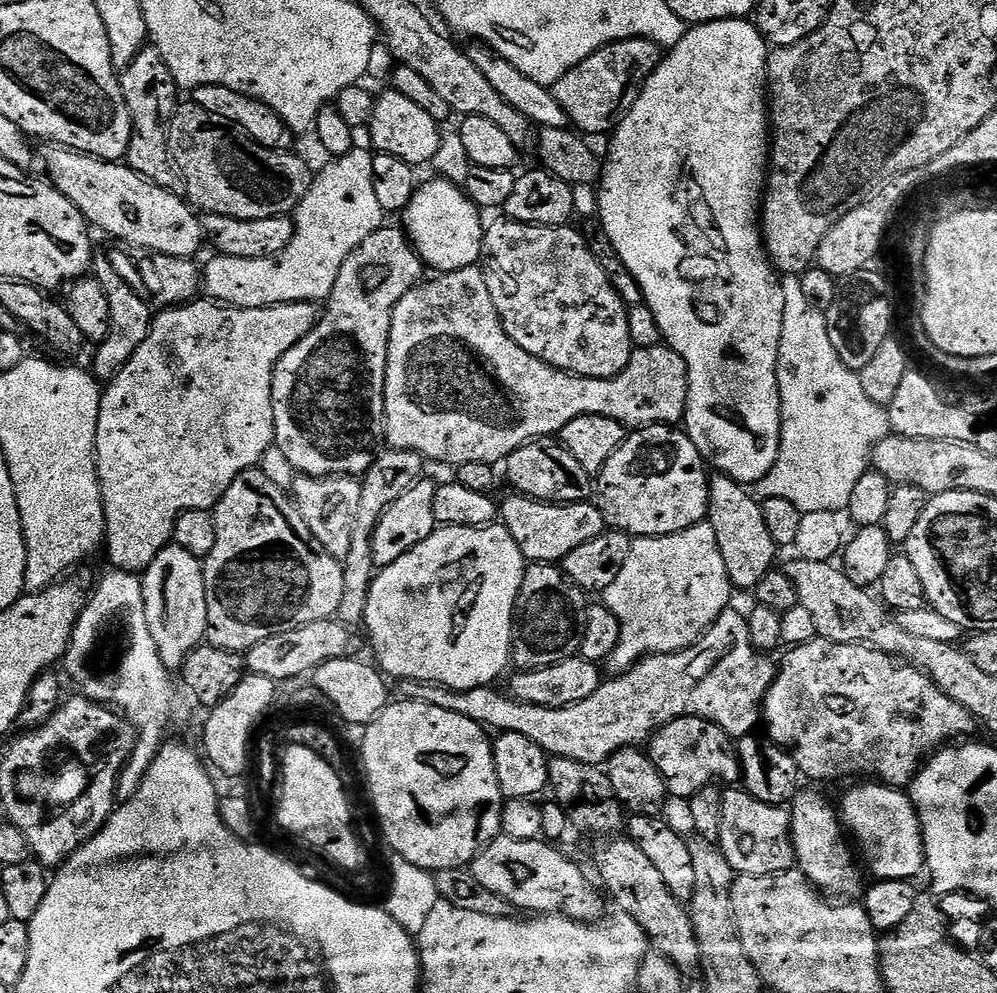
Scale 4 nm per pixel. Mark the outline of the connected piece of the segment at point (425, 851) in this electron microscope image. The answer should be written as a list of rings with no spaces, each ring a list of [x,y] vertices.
[[[403,698],[389,703],[387,708],[380,711],[380,715],[363,729],[364,745],[360,752],[364,755],[364,772],[368,775],[368,792],[372,795],[372,804],[376,807],[376,816],[380,819],[380,828],[388,839],[388,844],[395,855],[401,856],[406,862],[424,868],[425,871],[435,874],[447,868],[468,868],[476,855],[497,836],[501,835],[504,822],[505,798],[498,786],[498,774],[494,770],[494,754],[492,740],[484,725],[466,718],[462,714],[454,714],[450,710],[442,710],[442,706],[430,706],[426,702],[405,700]]]

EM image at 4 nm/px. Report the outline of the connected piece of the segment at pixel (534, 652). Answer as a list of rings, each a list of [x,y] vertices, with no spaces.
[[[529,563],[524,569],[520,596],[516,599],[511,663],[517,664],[517,669],[533,672],[580,655],[589,607],[590,600],[584,589],[564,575],[563,567]]]

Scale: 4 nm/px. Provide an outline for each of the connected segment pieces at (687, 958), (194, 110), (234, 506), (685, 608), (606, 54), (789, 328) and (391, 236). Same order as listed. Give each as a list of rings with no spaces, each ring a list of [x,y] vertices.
[[[608,838],[596,848],[596,872],[600,875],[599,883],[603,891],[616,899],[615,907],[621,912],[630,914],[638,926],[648,935],[649,945],[655,951],[666,954],[682,970],[699,969],[700,943],[692,925],[689,909],[662,882],[662,874],[650,863],[650,858],[634,846],[627,838]]]
[[[191,102],[177,107],[168,137],[172,161],[184,179],[189,205],[210,216],[257,220],[295,213],[314,179],[313,169],[308,169],[307,162],[295,151],[270,150],[237,124],[209,114]]]
[[[259,466],[248,468],[242,474],[238,474],[238,478],[234,478],[230,490],[226,490],[224,497],[216,503],[214,515],[218,526],[218,538],[214,541],[214,550],[210,550],[210,554],[202,560],[206,582],[206,606],[208,607],[207,643],[213,644],[215,648],[244,654],[248,649],[258,646],[258,642],[263,642],[264,639],[274,634],[286,634],[286,630],[298,630],[298,626],[310,626],[310,622],[331,620],[339,613],[344,593],[343,563],[335,560],[326,550],[326,546],[322,546],[322,542],[318,542],[318,538],[310,534],[310,526],[306,526],[306,518],[302,518],[300,507],[296,505],[295,499],[268,478]]]
[[[708,523],[672,536],[633,539],[625,568],[602,594],[602,602],[620,623],[620,641],[606,662],[609,673],[627,672],[646,656],[689,648],[729,607],[732,595],[732,579]]]
[[[616,40],[558,78],[558,82],[551,85],[552,93],[554,98],[558,98],[558,106],[568,112],[573,129],[589,137],[600,136],[603,132],[611,134],[626,114],[630,114],[634,102],[638,102],[638,94],[646,86],[650,74],[660,65],[661,59],[662,49],[652,40]]]
[[[785,275],[782,280],[784,286],[784,297],[786,298],[786,310],[782,314],[782,338],[780,339],[780,349],[778,350],[778,366],[776,367],[776,377],[780,387],[780,453],[766,478],[758,485],[758,492],[764,498],[786,498],[786,502],[794,502],[800,512],[834,512],[843,513],[850,502],[850,494],[854,494],[854,486],[858,486],[858,478],[869,471],[872,458],[872,449],[879,444],[880,439],[889,435],[888,413],[883,407],[870,398],[866,398],[866,390],[862,390],[862,382],[859,375],[851,372],[838,358],[834,346],[830,342],[828,333],[828,318],[821,309],[810,306],[806,302],[806,294],[802,294],[802,286],[795,275]]]
[[[381,226],[348,256],[335,280],[334,290],[325,303],[327,309],[325,312],[323,309],[316,328],[305,340],[309,345],[342,334],[360,336],[362,347],[369,352],[368,368],[360,372],[360,376],[364,376],[364,380],[360,380],[360,384],[364,384],[364,392],[368,390],[368,380],[372,380],[372,388],[376,390],[380,376],[386,376],[393,310],[424,278],[423,260],[412,246],[407,233],[399,227],[388,227]]]

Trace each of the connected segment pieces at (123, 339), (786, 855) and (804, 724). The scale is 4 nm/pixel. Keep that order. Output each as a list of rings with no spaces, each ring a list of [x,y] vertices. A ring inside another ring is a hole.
[[[97,255],[94,260],[94,276],[106,290],[106,298],[110,302],[110,330],[108,337],[95,349],[96,357],[92,360],[90,371],[97,381],[111,382],[130,362],[130,358],[146,342],[152,329],[154,319],[153,309],[148,309],[148,304],[120,277],[120,272],[107,260],[106,257]]]
[[[732,786],[724,792],[722,830],[718,847],[726,862],[742,876],[777,876],[797,867],[792,845],[792,813],[779,804],[758,802],[743,787]]]
[[[817,638],[797,648],[788,648],[785,653],[784,661],[781,659],[778,664],[776,681],[772,684],[768,698],[764,702],[762,724],[763,727],[768,727],[767,735],[772,741],[792,755],[794,762],[800,767],[801,777],[808,779],[809,776],[812,780],[844,780],[847,776],[864,776],[860,778],[875,778],[879,783],[886,784],[890,788],[904,790],[915,780],[916,773],[920,771],[929,756],[949,742],[971,737],[968,735],[978,728],[977,720],[968,713],[966,706],[958,706],[958,702],[954,702],[954,698],[947,696],[926,673],[921,672],[919,668],[905,666],[886,653],[879,652],[877,648],[868,647],[867,644],[839,644]]]

